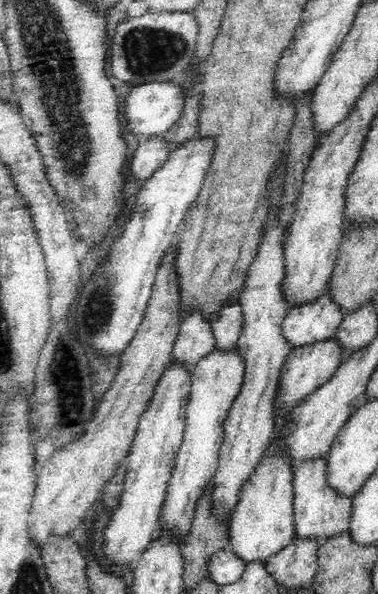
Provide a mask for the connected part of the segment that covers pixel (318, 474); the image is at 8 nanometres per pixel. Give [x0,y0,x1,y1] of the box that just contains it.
[294,452,352,540]

